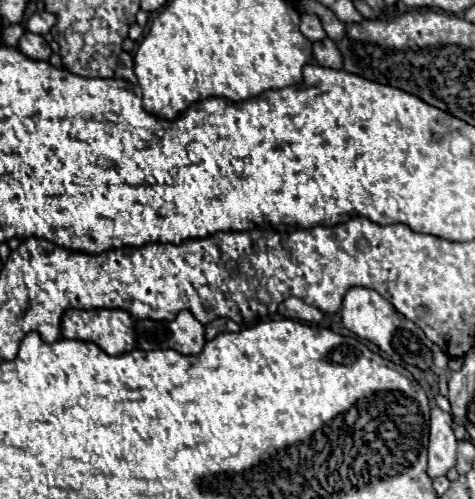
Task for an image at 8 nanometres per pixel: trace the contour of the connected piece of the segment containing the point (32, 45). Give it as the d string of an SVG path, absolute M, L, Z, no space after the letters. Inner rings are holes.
M26 31L17 44L17 50L25 56L29 56L31 60L49 60L51 56L51 48L49 44L43 40L43 36L33 34L33 32Z

